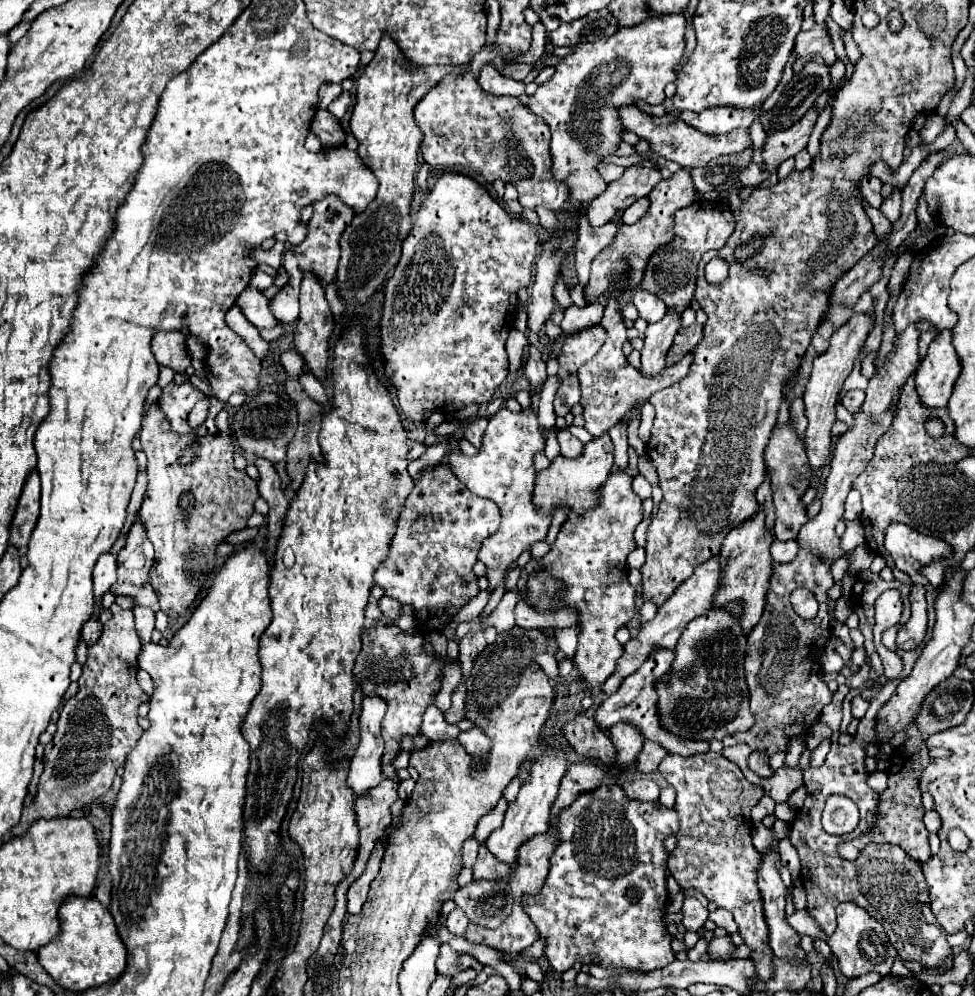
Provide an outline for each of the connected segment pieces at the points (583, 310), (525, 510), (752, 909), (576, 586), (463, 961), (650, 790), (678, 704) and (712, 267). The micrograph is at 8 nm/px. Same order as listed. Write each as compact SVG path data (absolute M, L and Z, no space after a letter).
M570 305L568 309L564 309L564 319L562 319L560 327L564 333L572 333L572 331L584 329L588 325L600 323L602 315L604 315L602 305L586 305L586 307Z
M502 407L496 415L488 419L488 427L484 431L482 447L476 457L462 455L462 451L452 451L448 455L448 463L452 471L458 475L466 487L480 497L494 501L500 507L502 523L494 535L490 535L478 553L478 559L488 567L490 589L494 589L506 571L506 567L520 557L524 549L528 549L534 541L544 539L552 521L550 513L542 513L534 505L534 487L536 487L536 467L534 455L544 449L544 437L540 425L536 421L536 413L532 409L522 409L520 413L512 413Z
M712 751L694 757L668 753L658 771L676 789L674 811L680 817L680 829L676 833L678 847L668 857L668 871L682 889L698 889L708 901L734 915L744 943L752 949L758 979L770 979L772 951L768 947L768 925L754 883L760 853L754 849L750 837L750 809L764 795L762 787L748 783L736 763Z
M618 421L610 431L616 459L614 465L620 471L612 473L606 483L598 489L598 505L584 513L570 513L566 523L560 527L556 541L550 551L538 561L530 559L522 577L518 579L518 587L504 593L498 607L484 619L486 627L496 627L498 631L510 631L516 625L514 608L518 603L518 593L526 591L528 575L538 567L546 567L554 577L560 577L566 587L566 597L556 601L554 607L576 607L578 609L578 649L572 661L576 661L578 671L586 685L602 685L618 665L622 657L622 645L616 641L614 633L629 622L638 611L636 606L636 589L628 583L626 573L626 557L636 547L634 529L642 521L642 501L632 491L632 477L626 475L624 467L628 467L628 441L626 441L626 423Z
M442 945L440 947L440 955L438 955L438 961L436 961L438 973L456 975L458 969L466 969L466 967L480 967L480 963L474 957L470 957L470 955L456 953L450 945Z
M640 777L636 781L622 783L622 787L624 787L624 791L630 799L636 799L636 801L642 801L642 803L656 803L658 795L660 795L658 783L648 779L648 777Z
M726 603L724 607L714 607L708 613L692 619L688 627L682 631L680 641L674 649L674 661L672 671L666 683L656 683L654 689L658 693L658 715L660 725L670 731L676 737L682 739L694 739L694 741L712 741L712 739L724 739L726 735L748 731L754 723L754 717L748 709L748 687L746 687L746 673L744 673L744 657L746 657L746 633L740 627L740 619L736 615L742 615L742 603Z
M712 259L706 269L704 269L704 277L708 283L724 283L728 277L728 263L724 259Z

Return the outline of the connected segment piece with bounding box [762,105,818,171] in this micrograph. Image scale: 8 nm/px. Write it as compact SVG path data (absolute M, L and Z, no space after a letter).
M812 105L808 113L798 123L794 123L790 129L780 131L766 139L762 159L768 171L776 171L782 161L786 161L788 157L794 157L798 151L806 147L816 119L818 119L818 109Z

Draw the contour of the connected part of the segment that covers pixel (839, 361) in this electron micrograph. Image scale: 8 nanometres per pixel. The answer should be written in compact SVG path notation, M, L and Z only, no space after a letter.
M854 313L854 319L850 319L850 323L846 323L846 325L842 325L830 337L828 351L818 355L818 359L814 359L812 375L808 379L808 385L806 385L806 391L804 391L804 397L802 397L804 405L806 405L806 417L808 417L804 447L806 447L812 469L822 467L830 459L830 427L836 421L834 403L838 399L838 391L842 389L844 379L852 373L852 361L856 357L858 347L866 341L868 331L870 331L870 319L862 313Z

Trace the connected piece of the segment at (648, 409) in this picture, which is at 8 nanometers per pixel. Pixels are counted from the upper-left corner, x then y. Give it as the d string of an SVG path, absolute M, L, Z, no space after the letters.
M644 403L642 409L640 409L640 415L642 415L642 423L640 423L640 429L638 429L638 437L646 443L648 441L648 435L650 435L650 429L652 429L654 407L650 403Z

